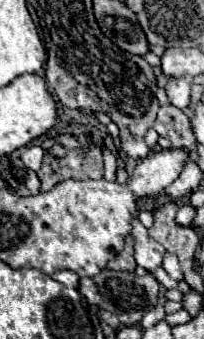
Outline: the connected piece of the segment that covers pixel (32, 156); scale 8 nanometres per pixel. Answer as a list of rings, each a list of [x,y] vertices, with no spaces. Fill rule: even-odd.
[[[29,145],[23,149],[21,153],[21,161],[27,165],[27,169],[31,171],[37,171],[41,167],[41,159],[43,159],[43,149],[41,147],[35,147],[35,145]]]

